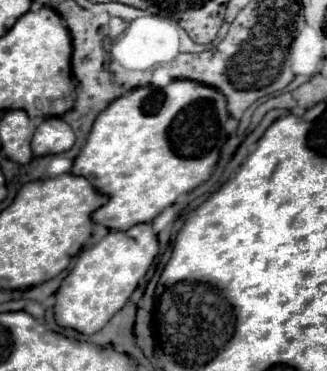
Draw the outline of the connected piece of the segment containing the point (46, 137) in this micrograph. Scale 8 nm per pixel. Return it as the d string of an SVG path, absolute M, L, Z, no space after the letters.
M60 117L44 119L32 137L32 151L36 157L64 153L74 145L72 127Z

